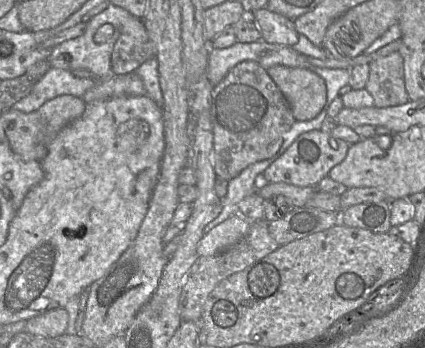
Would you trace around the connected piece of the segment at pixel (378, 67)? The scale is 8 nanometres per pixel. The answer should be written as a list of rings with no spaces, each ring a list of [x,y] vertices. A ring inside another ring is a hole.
[[[398,51],[379,57],[369,64],[365,89],[378,108],[400,106],[409,101],[404,80],[404,60]]]

